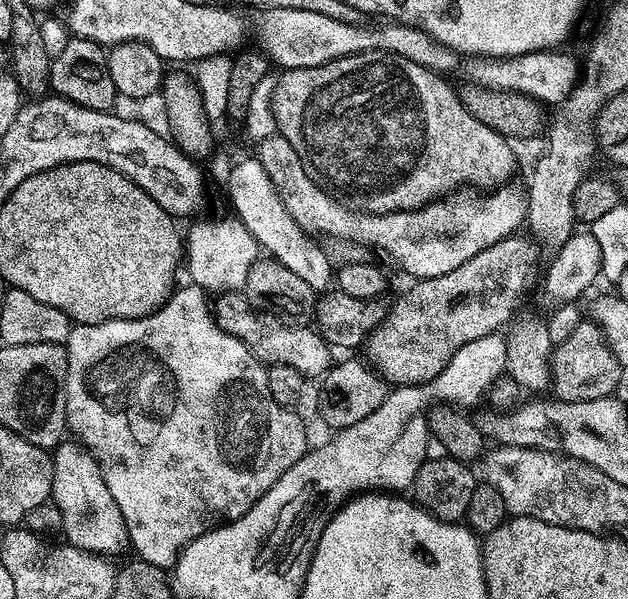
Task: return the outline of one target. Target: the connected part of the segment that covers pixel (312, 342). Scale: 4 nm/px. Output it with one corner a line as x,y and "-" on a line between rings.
226,292
217,295
214,300
214,315
218,326
226,330
234,338
238,338
250,349
261,364
267,366
277,364
278,366
294,366
306,378
323,377
324,373
334,363
333,349
320,336
312,326
301,326
299,324
287,324
285,320
279,320
268,312
261,312
259,308
243,306
236,308
237,293

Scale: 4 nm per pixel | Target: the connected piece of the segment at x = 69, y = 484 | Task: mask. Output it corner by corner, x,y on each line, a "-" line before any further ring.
61,442
51,453
52,457
52,495
51,503
56,503
56,512
60,515
60,528
64,531
63,539
83,552
94,552
105,558
116,558
123,548
129,547
126,522
122,518
122,510
118,510
118,502
114,502
114,494
110,494
106,486
106,478
102,478
102,470
96,459
88,453
87,448
79,442

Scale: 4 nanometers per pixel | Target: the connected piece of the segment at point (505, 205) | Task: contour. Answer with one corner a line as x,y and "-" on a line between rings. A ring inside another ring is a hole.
279,134
267,136
265,140
259,141
255,145
254,156
260,160
262,167
269,175
270,182
273,183
274,190
277,191
284,203
286,210
294,218
294,222
302,229
312,234
322,232
326,237
344,239
357,243
361,246
367,244
377,244
380,248
385,248
406,271
416,280
434,278
442,274
450,274
450,270
458,270
462,262
470,262
474,254
494,246
494,242
505,240
507,236
519,233
526,220
526,200
512,189
512,186
502,186
485,198
481,204
475,204
472,200
452,200
456,198
441,198
432,201
424,208
418,208
415,212
391,212
385,216
374,216
368,212
354,212
349,208
344,208
330,194
326,194
306,174
298,154
294,154
294,146
286,142
286,138

